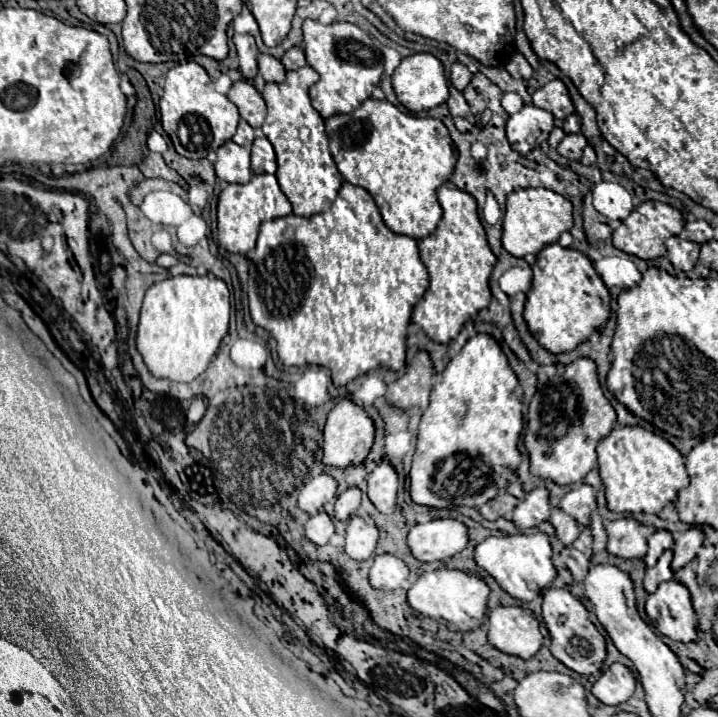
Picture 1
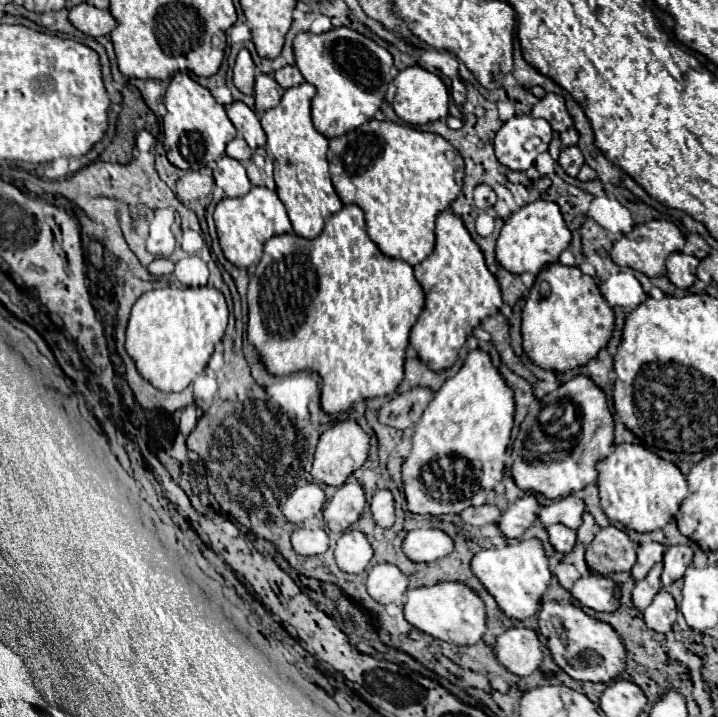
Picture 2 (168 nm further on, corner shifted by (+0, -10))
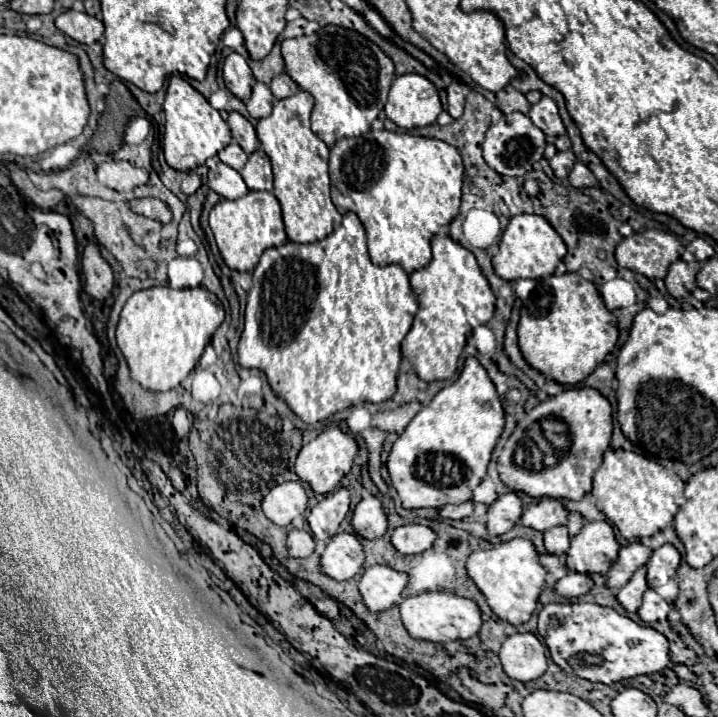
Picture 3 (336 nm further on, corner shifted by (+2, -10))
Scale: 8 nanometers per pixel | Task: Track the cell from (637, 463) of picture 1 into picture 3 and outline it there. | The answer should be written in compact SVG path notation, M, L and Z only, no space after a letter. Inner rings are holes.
M607 450L601 466L593 476L593 496L597 508L607 516L607 520L619 530L627 540L631 538L649 538L663 528L673 524L673 518L681 504L685 502L683 480L655 464L651 458L627 450Z

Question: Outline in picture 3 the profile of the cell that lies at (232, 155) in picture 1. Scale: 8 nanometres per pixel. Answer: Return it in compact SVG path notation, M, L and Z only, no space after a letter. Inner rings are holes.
M217 162L217 166L209 170L207 180L209 180L209 188L215 190L225 200L237 200L249 192L241 174L235 172L233 168L225 166L223 162Z

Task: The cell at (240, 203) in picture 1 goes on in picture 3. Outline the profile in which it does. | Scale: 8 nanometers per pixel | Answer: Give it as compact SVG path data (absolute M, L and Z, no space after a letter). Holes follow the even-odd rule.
M249 192L239 200L219 200L209 214L209 226L217 240L223 262L237 272L253 272L267 248L283 246L287 242L281 206L271 192Z

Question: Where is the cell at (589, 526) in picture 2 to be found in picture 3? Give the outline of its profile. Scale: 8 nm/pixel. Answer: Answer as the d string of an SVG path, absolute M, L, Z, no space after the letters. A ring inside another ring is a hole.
M571 512L571 514L569 514L569 520L567 520L569 536L575 536L575 534L577 534L577 532L583 528L583 524L585 524L583 516L581 516L581 514L577 514L577 512Z

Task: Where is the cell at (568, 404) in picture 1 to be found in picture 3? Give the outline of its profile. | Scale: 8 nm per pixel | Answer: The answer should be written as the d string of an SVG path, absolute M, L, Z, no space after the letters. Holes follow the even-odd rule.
M569 388L559 396L547 398L545 402L537 404L525 418L519 420L515 432L505 442L499 458L497 458L497 472L503 484L513 492L525 492L527 496L541 498L565 498L565 500L581 500L587 492L591 492L591 478L593 472L601 466L601 458L611 444L613 434L613 410L607 398L593 390L593 388Z

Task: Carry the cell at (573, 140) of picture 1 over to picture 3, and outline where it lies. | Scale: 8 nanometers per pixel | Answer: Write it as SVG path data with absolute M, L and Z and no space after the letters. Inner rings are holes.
M565 150L565 152L557 152L553 158L551 158L551 168L555 172L557 178L567 178L569 176L569 170L573 168L575 164L575 154L571 150Z

